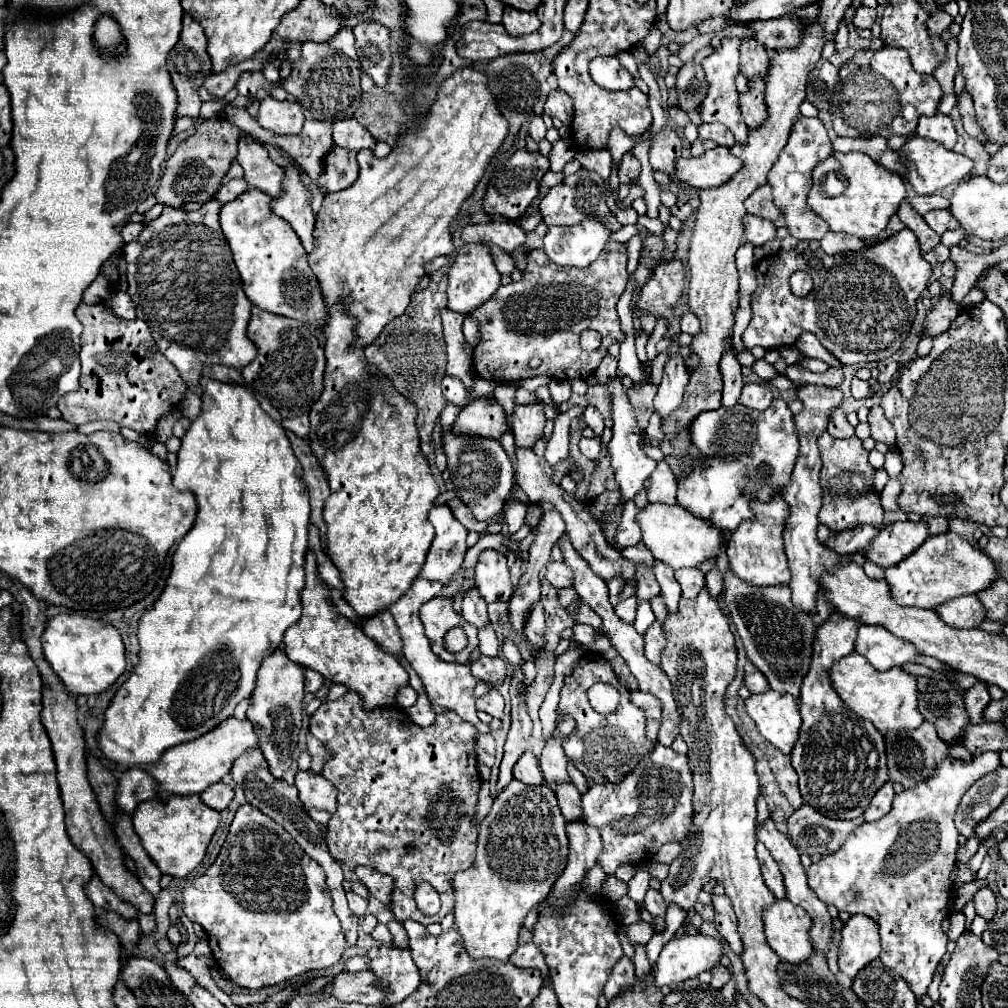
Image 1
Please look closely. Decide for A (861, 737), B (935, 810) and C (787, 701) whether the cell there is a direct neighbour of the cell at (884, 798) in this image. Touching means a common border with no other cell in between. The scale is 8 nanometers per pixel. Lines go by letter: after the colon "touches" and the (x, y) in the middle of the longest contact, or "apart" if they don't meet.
A: touches (874, 795)
B: touches (885, 814)
C: apart

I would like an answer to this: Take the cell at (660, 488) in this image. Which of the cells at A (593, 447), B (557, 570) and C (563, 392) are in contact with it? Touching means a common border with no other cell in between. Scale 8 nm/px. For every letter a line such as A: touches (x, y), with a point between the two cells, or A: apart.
A: apart
B: apart
C: apart

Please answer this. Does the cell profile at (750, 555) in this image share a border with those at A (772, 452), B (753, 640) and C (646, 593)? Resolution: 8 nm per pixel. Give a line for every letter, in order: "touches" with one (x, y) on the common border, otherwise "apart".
A: touches (752, 509)
B: touches (755, 584)
C: apart

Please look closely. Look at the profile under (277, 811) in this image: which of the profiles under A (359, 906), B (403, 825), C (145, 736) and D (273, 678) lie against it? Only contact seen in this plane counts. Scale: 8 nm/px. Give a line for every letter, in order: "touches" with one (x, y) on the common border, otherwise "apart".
A: touches (349, 908)
B: touches (330, 854)
C: apart
D: touches (268, 765)

